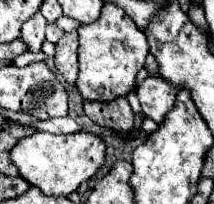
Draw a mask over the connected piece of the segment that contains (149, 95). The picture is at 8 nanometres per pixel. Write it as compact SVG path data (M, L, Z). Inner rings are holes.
M147 77L137 85L137 97L141 101L145 117L161 123L175 105L177 93L171 89L171 85L167 85L167 81L159 81L159 77Z

